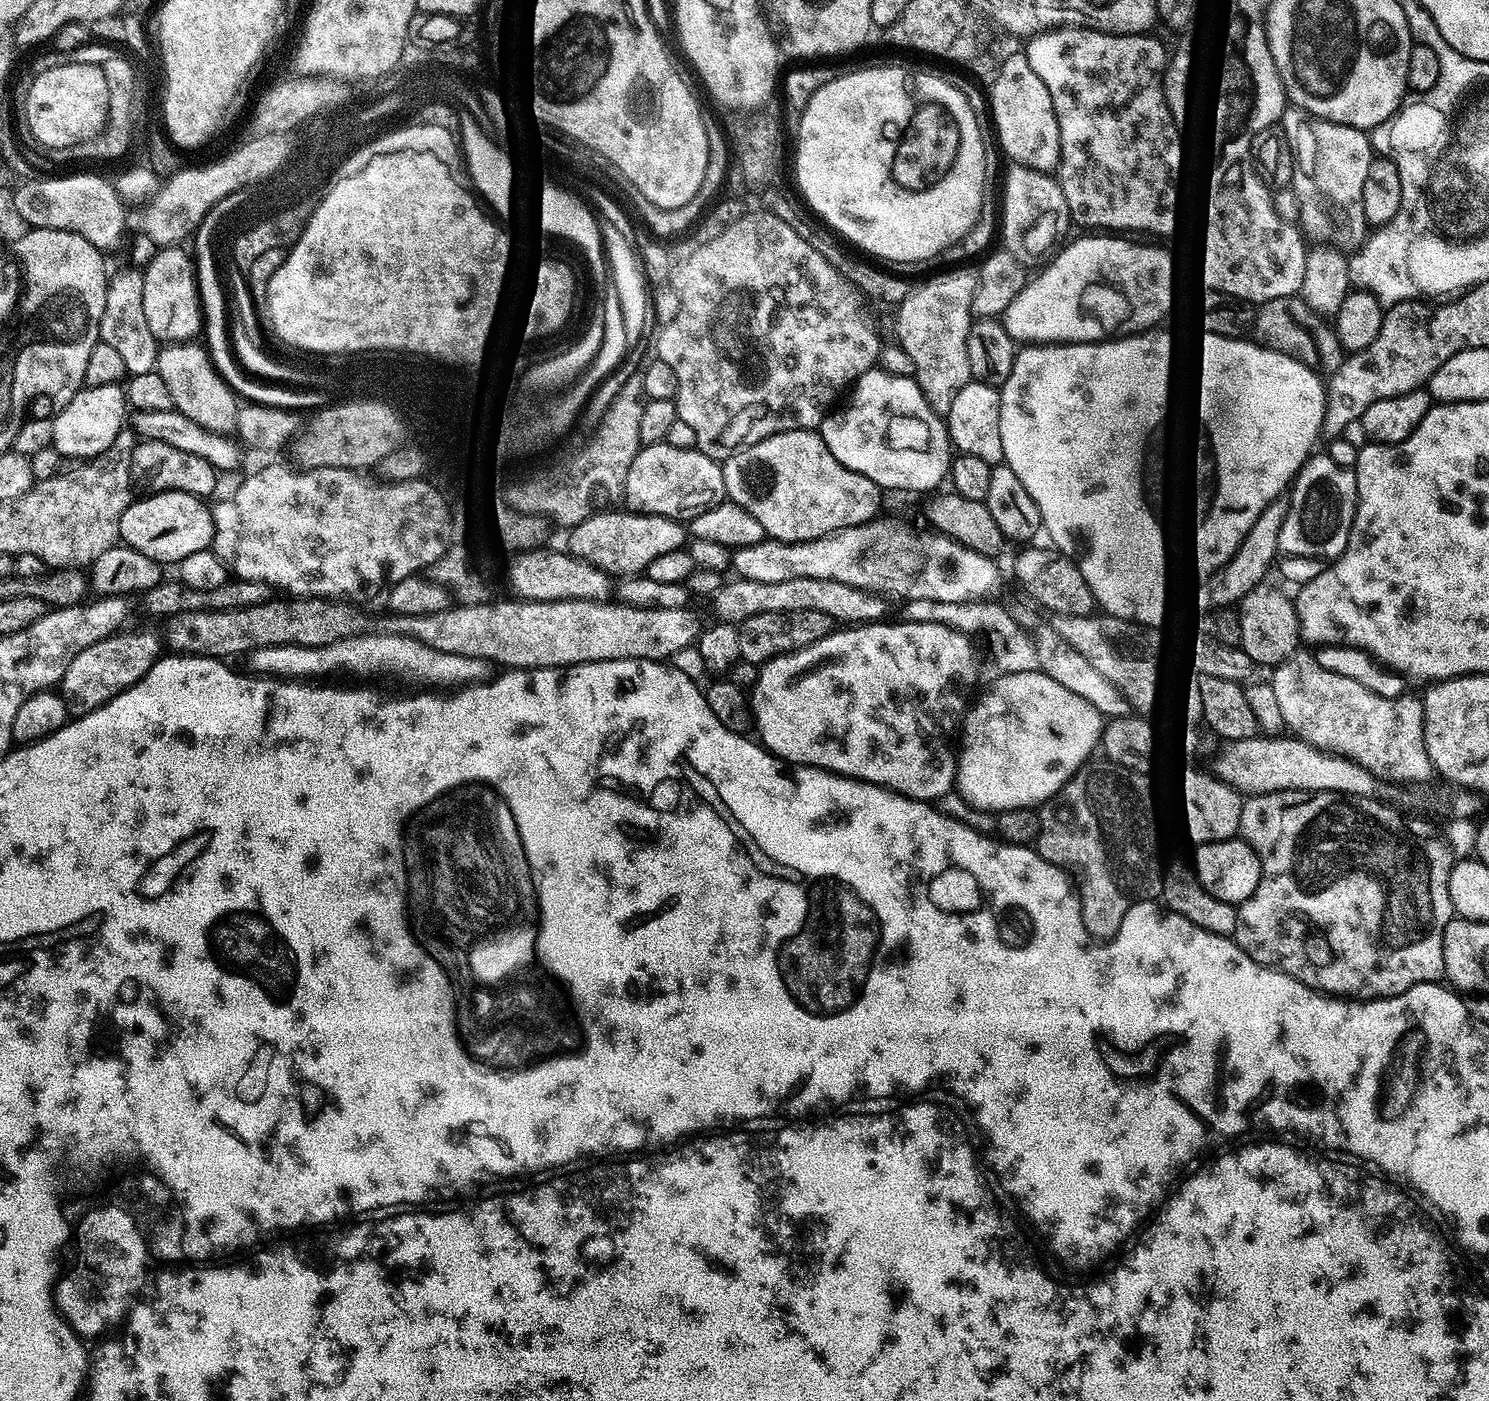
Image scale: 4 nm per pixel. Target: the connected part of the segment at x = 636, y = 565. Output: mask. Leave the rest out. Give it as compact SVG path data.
M596 510L567 533L571 555L598 566L613 578L631 578L647 573L654 558L685 547L686 528L681 521L645 512L614 511L618 510Z

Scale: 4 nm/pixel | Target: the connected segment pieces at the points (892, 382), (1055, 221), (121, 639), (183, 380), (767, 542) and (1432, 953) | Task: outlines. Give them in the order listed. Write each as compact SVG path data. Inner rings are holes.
M879 366L874 367L856 379L847 400L848 405L845 408L837 407L829 411L818 429L830 454L842 466L870 478L870 482L874 482L882 490L897 488L900 492L928 494L939 489L943 485L940 484L943 480L945 483L954 455L950 447L948 430L945 421L927 404L922 390L913 377L895 376Z
M1009 163L1007 167L998 213L998 236L1004 239L1003 251L1014 254L1021 262L1036 260L1044 255L1047 257L1053 251L1052 243L1060 228L1060 212L1062 216L1065 211L1059 183L1047 172L1039 172L1021 164Z
M121 630L114 636L102 638L102 642L94 642L94 646L86 646L86 650L82 650L82 654L78 654L78 658L66 666L66 674L60 679L58 691L73 717L84 716L110 702L110 698L137 684L150 670L150 666L160 659L161 633L159 636L156 632L128 631Z
M196 342L178 343L178 378L176 378L176 394L170 394L172 407L177 412L186 414L190 422L198 422L198 426L206 426L206 430L232 434L237 431L237 420L241 405L232 387L220 377L220 371L212 364L207 347Z
M877 518L865 524L843 528L822 538L803 540L802 542L782 543L780 540L765 538L754 546L737 548L733 551L730 564L741 579L756 582L786 582L793 578L830 578L834 582L846 582L846 586L875 592L877 596L891 598L893 601L933 600L951 604L971 604L983 601L996 587L1000 580L992 571L997 561L991 556L983 556L950 538L940 535L935 530L919 532L900 520Z
M1262 792L1252 794L1244 800L1242 806L1242 818L1240 819L1239 835L1260 855L1261 863L1265 867L1267 875L1260 881L1258 890L1254 890L1254 894L1248 900L1244 900L1239 906L1240 921L1234 933L1234 939L1237 946L1246 954L1250 954L1250 958L1254 958L1254 962L1258 962L1267 968L1273 968L1279 972L1285 972L1290 978L1294 978L1298 982L1302 982L1306 986L1315 988L1317 992L1323 992L1329 996L1338 996L1341 998L1355 998L1358 1000L1381 1000L1387 996L1397 996L1406 990L1410 990L1419 984L1434 984L1444 976L1444 959L1442 958L1442 940L1446 934L1446 926L1454 919L1452 911L1452 903L1450 902L1450 870L1454 863L1454 855L1452 856L1452 848L1436 833L1436 828L1432 824L1427 824L1424 820L1411 820L1408 816L1403 816L1400 812L1395 812L1388 805L1388 802L1381 802L1376 798L1362 798L1361 796L1347 796L1341 792Z

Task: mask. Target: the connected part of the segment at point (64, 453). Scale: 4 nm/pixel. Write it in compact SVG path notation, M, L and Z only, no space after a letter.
M119 383L106 386L83 387L70 398L70 402L59 405L56 417L52 420L51 447L60 451L61 457L77 456L84 462L93 456L102 454L118 438L126 426L126 417L130 407L125 389Z

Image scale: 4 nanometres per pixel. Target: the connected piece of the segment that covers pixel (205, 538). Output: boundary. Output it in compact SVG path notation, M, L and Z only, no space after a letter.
M154 492L141 495L133 499L122 514L120 539L127 547L146 554L146 558L154 558L162 566L179 565L180 560L189 554L207 552L212 547L212 508L204 504L207 503L201 497L185 492Z

